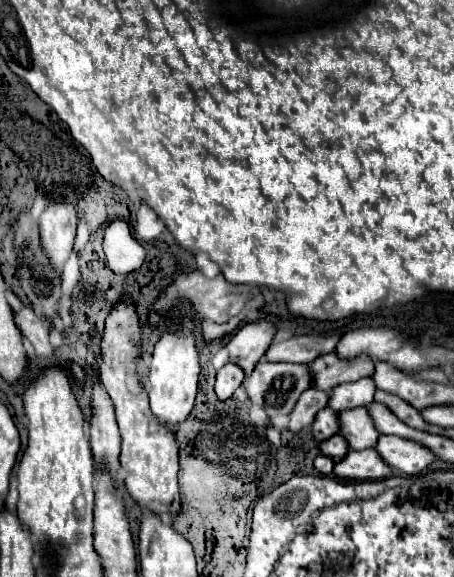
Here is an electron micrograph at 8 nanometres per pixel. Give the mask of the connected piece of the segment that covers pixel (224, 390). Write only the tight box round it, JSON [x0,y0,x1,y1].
[214,362,244,400]

